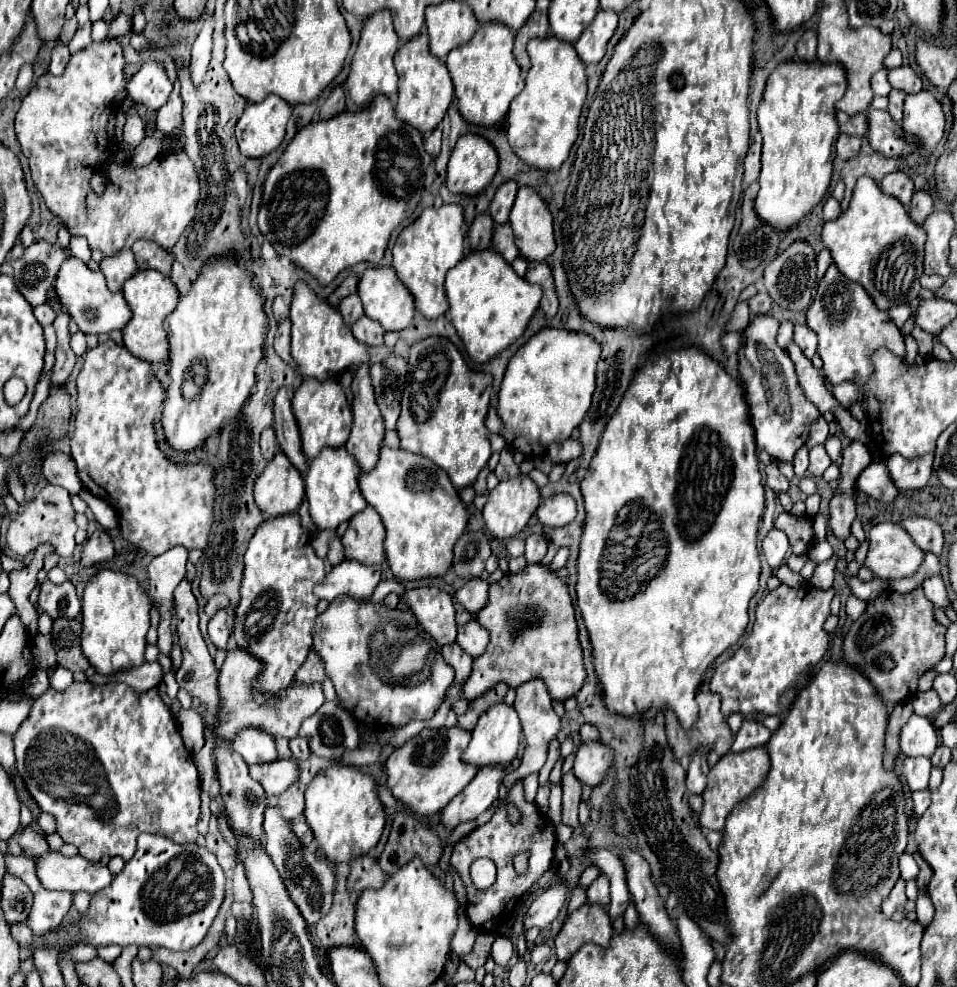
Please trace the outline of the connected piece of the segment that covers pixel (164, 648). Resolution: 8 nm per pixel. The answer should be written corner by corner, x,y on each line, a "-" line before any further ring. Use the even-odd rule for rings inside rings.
173,547
163,555
155,557
147,565
147,579
149,579
149,595
151,601
159,603
161,623
159,623
159,649
161,653
169,655
171,651
171,609
173,609
173,591
179,581
185,577
185,563
187,563
187,549

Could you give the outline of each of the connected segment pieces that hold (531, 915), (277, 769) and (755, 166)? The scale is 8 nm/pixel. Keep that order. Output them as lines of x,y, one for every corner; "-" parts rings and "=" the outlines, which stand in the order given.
557,881
553,887
549,887
549,891
543,891
533,899
533,903
525,913
523,925
527,929
549,927
553,919
559,915
559,909
563,907
565,899
567,899
567,885
563,881
=
277,759
265,765
263,763
249,765
249,771
251,777
263,785
267,797
275,793
279,795
293,783
293,779
297,779
297,763
291,759
=
755,135
751,139
751,145
749,145
749,151
747,151
747,157
745,157
743,183
749,185
749,183
757,181
759,179
759,171
761,171
761,137

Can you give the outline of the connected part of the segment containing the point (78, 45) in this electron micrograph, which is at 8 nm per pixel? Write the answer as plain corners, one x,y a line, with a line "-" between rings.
89,21
87,25
83,25
83,27
77,29
73,41
69,43
69,51
71,51
71,53
81,51
81,49
83,49
85,45
89,45
89,43
91,43
91,21

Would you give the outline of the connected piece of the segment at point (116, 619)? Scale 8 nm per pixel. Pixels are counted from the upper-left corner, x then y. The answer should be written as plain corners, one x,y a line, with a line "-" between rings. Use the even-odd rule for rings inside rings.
103,569
85,587
83,593
83,635
81,647
85,659
101,675
115,675
119,671
145,663
145,645
149,631
151,601
135,577

